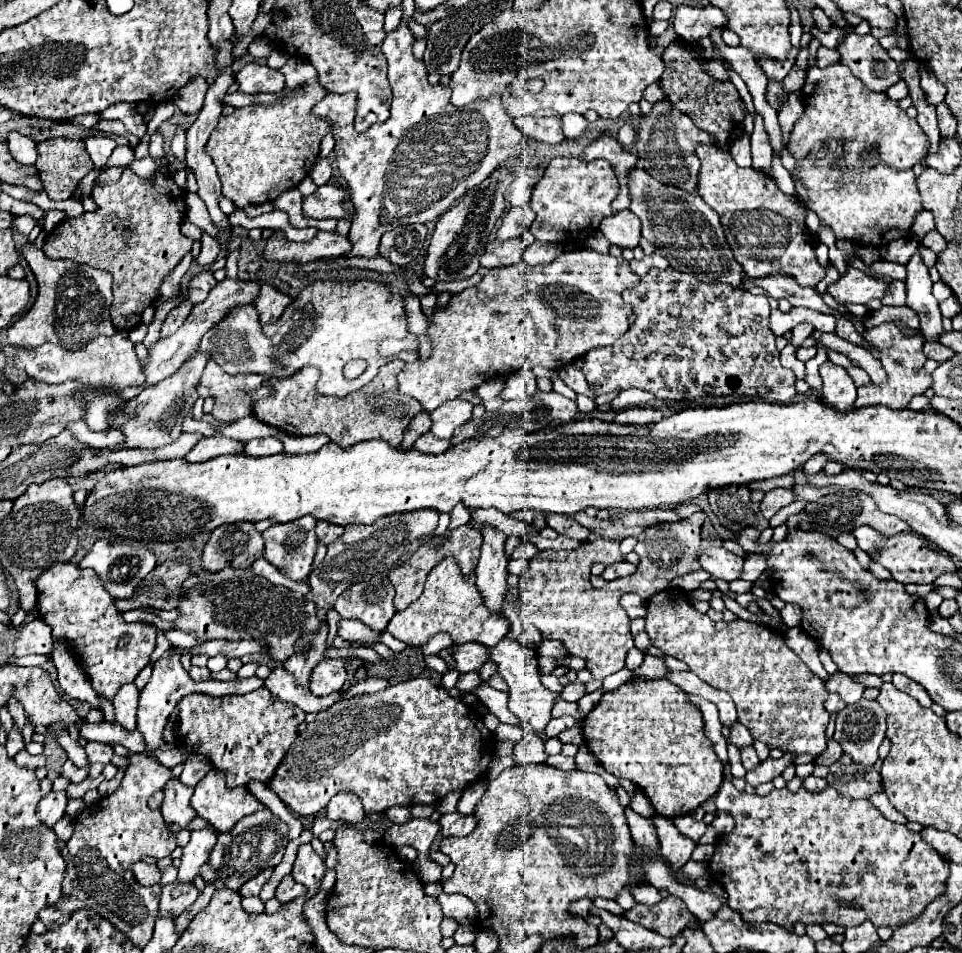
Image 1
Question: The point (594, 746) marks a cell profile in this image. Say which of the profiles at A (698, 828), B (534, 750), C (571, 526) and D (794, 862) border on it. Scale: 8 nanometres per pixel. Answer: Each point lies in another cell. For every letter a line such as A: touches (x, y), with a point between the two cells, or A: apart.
A: touches (681, 815)
B: apart
C: apart
D: touches (719, 788)

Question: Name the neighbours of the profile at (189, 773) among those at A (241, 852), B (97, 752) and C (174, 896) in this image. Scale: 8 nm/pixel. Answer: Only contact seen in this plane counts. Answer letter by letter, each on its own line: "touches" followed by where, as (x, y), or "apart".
A: apart
B: apart
C: apart

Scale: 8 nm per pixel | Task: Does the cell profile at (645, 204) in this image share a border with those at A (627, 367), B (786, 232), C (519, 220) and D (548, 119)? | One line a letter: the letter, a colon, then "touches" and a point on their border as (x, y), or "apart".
A: touches (703, 282)
B: touches (724, 231)
C: apart
D: apart

